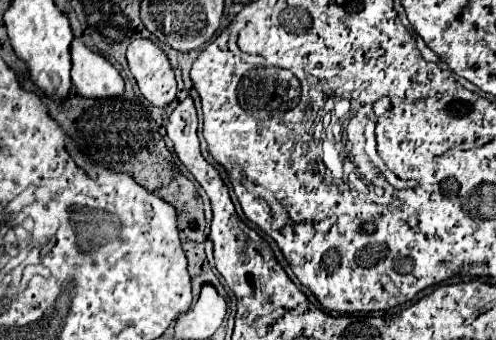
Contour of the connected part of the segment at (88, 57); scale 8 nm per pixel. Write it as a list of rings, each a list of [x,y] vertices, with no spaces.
[[[72,41],[72,83],[82,97],[104,99],[124,93],[124,79],[102,55],[92,53],[82,41]]]

